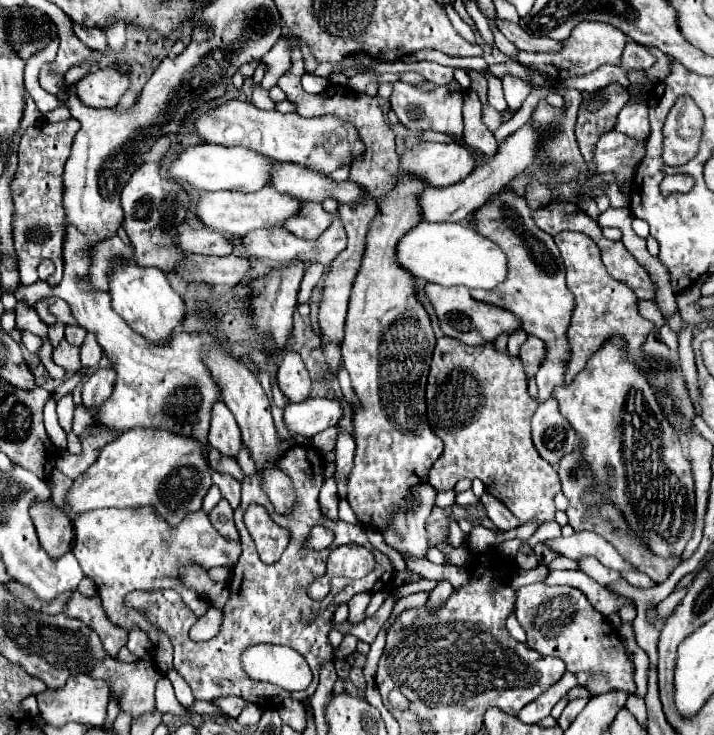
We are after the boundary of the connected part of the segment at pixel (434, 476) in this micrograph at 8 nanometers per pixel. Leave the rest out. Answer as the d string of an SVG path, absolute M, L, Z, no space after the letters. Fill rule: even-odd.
M449 336L439 338L429 370L427 410L433 430L445 444L441 458L429 470L427 482L431 486L441 492L453 488L461 478L481 478L487 492L501 500L521 524L535 520L541 526L555 520L553 496L561 490L561 484L557 470L545 462L533 446L531 418L537 410L537 402L529 396L527 376L519 358L513 360L509 352L499 352L493 342L485 342L483 346L469 346Z

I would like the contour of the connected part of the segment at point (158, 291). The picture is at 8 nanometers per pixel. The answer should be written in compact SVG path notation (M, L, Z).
M115 258L111 262L109 274L109 294L111 294L111 304L113 310L133 326L139 334L145 334L151 342L161 342L169 338L175 328L181 324L185 316L185 306L181 296L171 288L167 276L159 268L143 268L137 264L135 258L125 260L125 258Z

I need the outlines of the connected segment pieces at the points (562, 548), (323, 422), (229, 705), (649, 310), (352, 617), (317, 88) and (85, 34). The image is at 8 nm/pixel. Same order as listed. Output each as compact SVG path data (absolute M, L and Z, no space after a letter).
M575 532L569 538L553 538L545 542L549 548L553 548L555 552L559 552L561 556L567 556L571 560L581 560L585 556L593 556L597 558L603 566L617 570L617 572L629 572L629 570L637 570L633 564L629 564L627 560L621 558L621 554L617 554L617 550L605 542L605 538L601 538L595 532Z
M307 398L299 404L289 404L285 408L285 428L293 436L303 436L311 440L315 434L329 426L335 426L341 418L341 404L333 398Z
M225 696L225 698L217 700L215 704L217 704L217 706L221 708L221 712L225 712L229 718L237 718L237 716L241 714L241 710L247 706L247 702L245 702L243 698L237 698L237 696Z
M639 300L639 314L641 314L643 318L647 318L649 322L655 322L655 330L657 330L657 334L659 334L661 326L665 324L665 318L663 318L661 310L657 308L657 304L655 304L655 302L647 302L647 300Z
M358 593L358 595L354 595L348 602L349 622L357 623L365 619L365 610L370 602L371 595L364 594L369 593Z
M309 72L303 74L303 88L305 88L305 92L321 94L327 88L327 84L329 84L327 78L321 78L321 76L315 76L315 74L309 74Z
M73 22L73 30L75 30L77 38L81 38L81 42L85 42L89 48L97 48L101 52L107 50L107 38L101 28L89 28L89 26Z

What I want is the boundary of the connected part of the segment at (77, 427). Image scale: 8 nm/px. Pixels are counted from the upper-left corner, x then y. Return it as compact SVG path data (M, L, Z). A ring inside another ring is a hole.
M77 404L75 406L75 416L73 416L73 432L77 436L81 436L85 430L89 430L89 426L93 428L93 416L89 414L87 406L85 404Z

